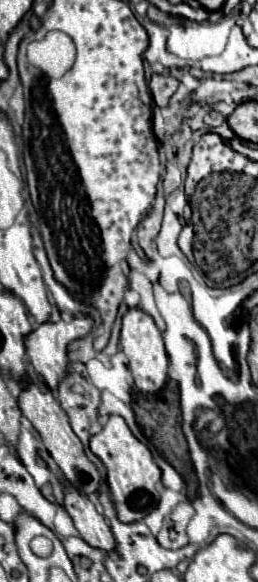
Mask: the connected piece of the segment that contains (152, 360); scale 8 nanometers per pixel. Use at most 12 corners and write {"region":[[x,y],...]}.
{"region":[[128,309],[120,345],[148,397],[168,381],[168,355],[152,317]]}

